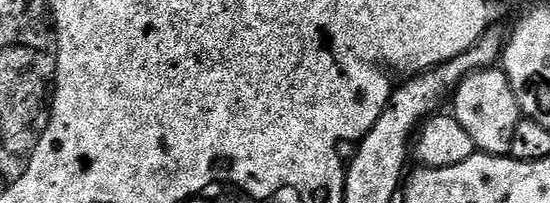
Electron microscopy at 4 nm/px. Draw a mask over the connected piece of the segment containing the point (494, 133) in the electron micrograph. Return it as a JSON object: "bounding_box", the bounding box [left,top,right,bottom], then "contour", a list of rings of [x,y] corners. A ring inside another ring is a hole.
{"bounding_box":[454,69,522,156],"contour":[[[502,69],[476,71],[461,81],[455,88],[454,99],[455,95],[454,118],[470,133],[470,141],[474,141],[477,152],[510,156],[510,141],[514,141],[514,129],[518,129],[522,116],[506,73]]]}

